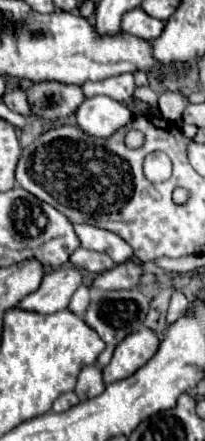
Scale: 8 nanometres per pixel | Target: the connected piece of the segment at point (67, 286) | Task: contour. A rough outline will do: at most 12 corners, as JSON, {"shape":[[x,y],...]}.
{"shape":[[81,270],[47,272],[19,302],[39,314],[65,310],[81,286]]}

